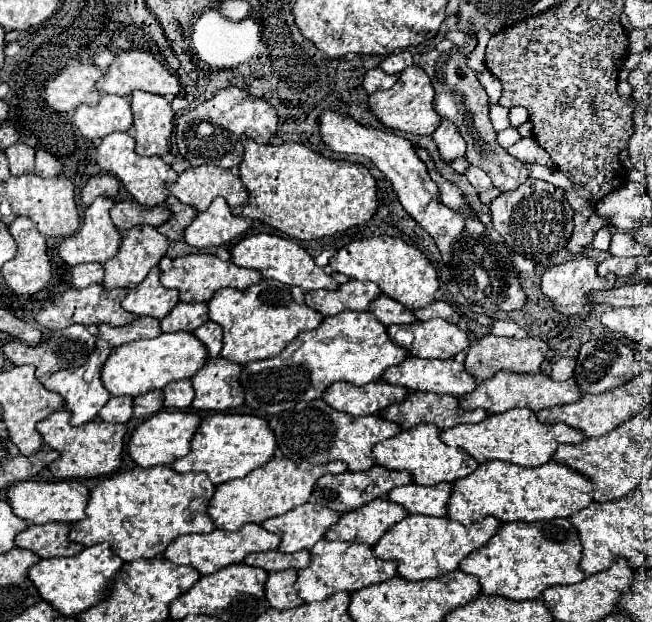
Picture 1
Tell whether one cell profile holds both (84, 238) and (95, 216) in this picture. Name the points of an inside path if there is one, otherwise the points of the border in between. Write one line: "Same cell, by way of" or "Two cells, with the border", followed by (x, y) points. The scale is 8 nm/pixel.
Same cell, by way of (92, 230)

